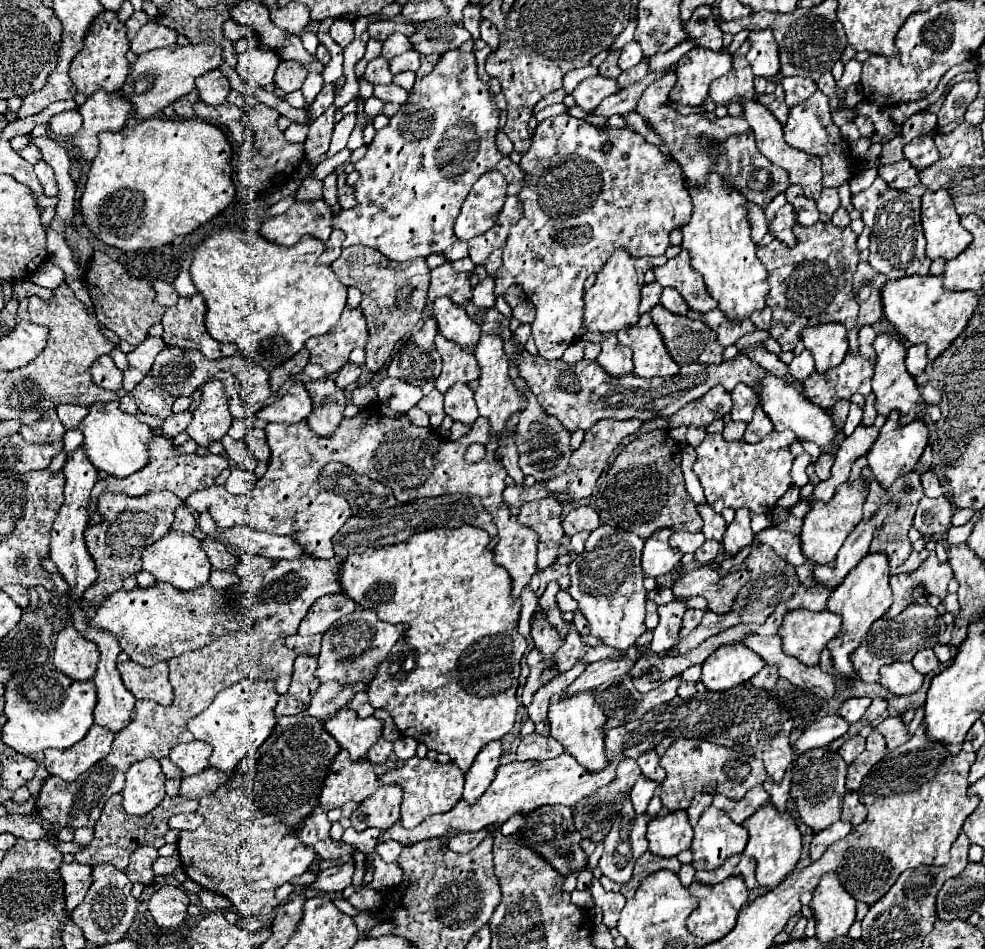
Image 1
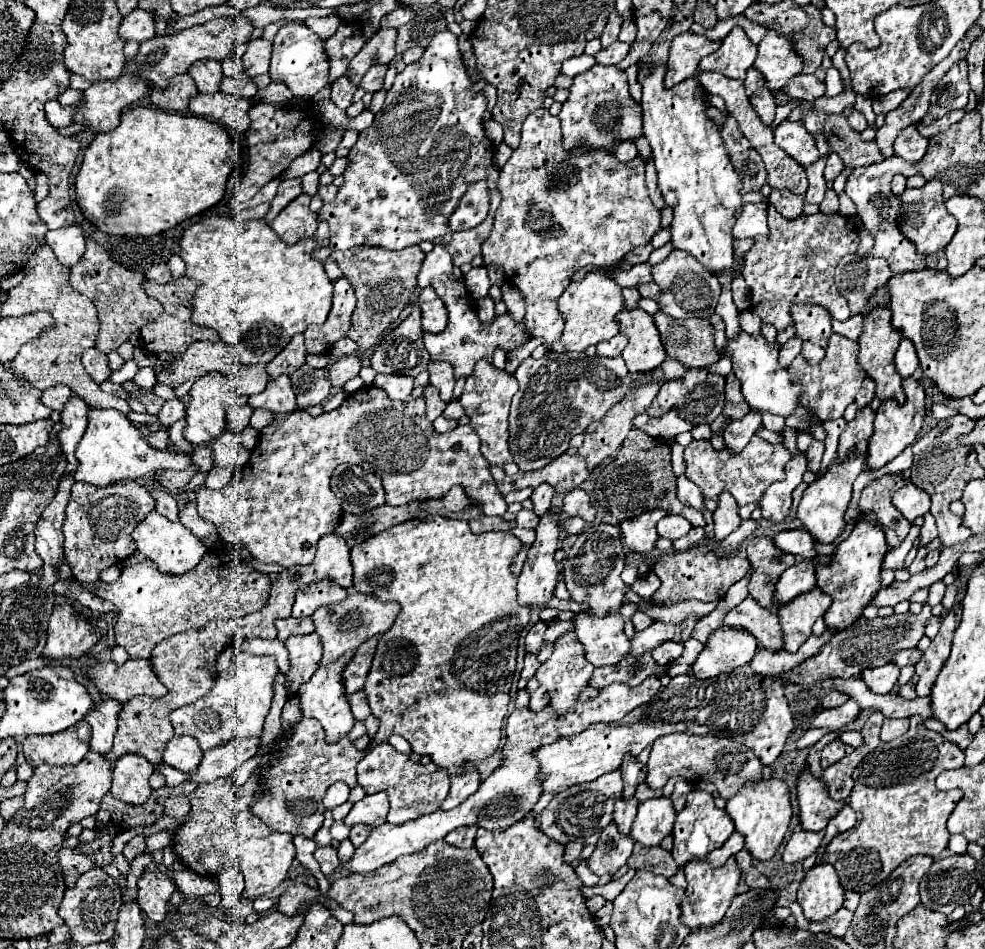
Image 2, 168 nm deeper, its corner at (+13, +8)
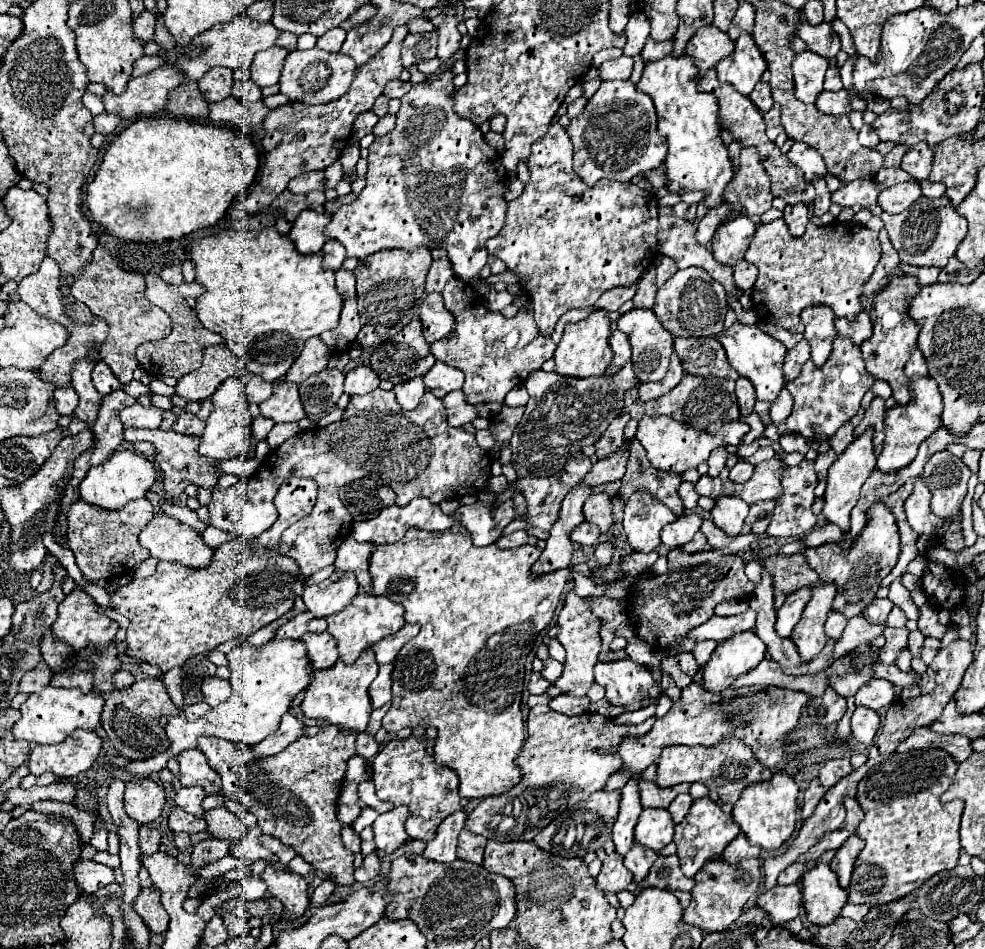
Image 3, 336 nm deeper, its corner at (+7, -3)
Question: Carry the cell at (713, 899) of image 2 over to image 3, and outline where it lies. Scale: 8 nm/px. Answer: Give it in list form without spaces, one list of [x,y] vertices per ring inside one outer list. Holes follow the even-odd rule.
[[[724,858],[706,862],[704,868],[694,876],[696,886],[692,888],[692,902],[684,910],[684,922],[698,926],[702,932],[720,932],[726,930],[740,914],[744,904],[754,896],[760,886],[760,860],[748,858],[738,864],[728,864]]]

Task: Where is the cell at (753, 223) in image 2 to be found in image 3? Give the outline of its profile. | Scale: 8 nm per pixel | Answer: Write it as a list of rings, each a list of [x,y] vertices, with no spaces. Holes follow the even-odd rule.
[[[736,216],[734,220],[720,224],[712,236],[714,260],[734,268],[736,262],[744,260],[744,254],[754,238],[754,232],[756,224],[746,216]]]

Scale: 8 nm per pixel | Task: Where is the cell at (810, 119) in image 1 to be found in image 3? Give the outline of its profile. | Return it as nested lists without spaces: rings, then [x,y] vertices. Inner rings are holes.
[[[794,142],[794,146],[790,148],[790,152],[786,156],[794,166],[798,166],[804,172],[804,178],[808,182],[812,182],[814,176],[824,176],[826,174],[826,164],[820,158],[820,154],[804,142]]]

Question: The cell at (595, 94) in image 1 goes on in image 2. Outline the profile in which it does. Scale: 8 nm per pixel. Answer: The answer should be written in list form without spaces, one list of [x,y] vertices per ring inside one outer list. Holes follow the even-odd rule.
[[[592,65],[588,71],[574,77],[570,85],[570,97],[562,103],[560,111],[562,133],[566,141],[566,149],[578,145],[586,139],[592,147],[602,147],[612,153],[612,145],[620,139],[636,139],[642,135],[642,107],[632,99],[628,91],[626,73],[616,69],[614,65]],[[626,109],[626,115],[620,115]],[[598,113],[602,119],[598,121]]]

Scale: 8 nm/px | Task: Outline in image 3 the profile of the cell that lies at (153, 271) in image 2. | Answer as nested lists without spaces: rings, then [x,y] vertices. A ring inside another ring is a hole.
[[[178,264],[164,268],[164,270],[160,272],[160,276],[162,276],[164,282],[168,282],[168,284],[172,284],[172,286],[180,286],[180,284],[184,282],[184,278],[182,278],[182,270],[180,270]]]

